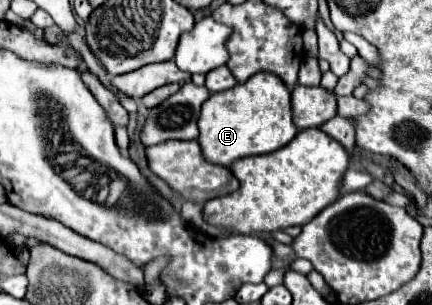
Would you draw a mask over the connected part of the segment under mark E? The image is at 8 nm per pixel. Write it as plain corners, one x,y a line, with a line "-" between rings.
257,73
247,83
237,83
233,89
213,93
203,103
197,123
197,141
203,157
209,163
227,167
243,157
265,155
281,149
297,135
297,127
291,117
291,93
273,73

